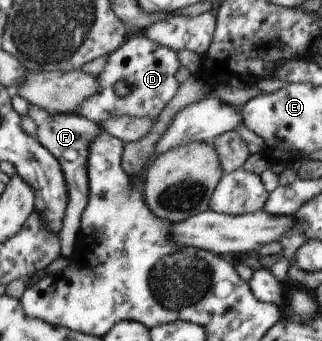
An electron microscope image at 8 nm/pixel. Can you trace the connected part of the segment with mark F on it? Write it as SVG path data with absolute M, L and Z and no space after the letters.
M29 105L26 116L36 126L35 139L54 156L65 174L65 184L67 187L68 201L65 209L65 216L62 220L62 227L56 236L60 245L60 256L69 258L74 251L75 243L80 238L80 216L85 208L88 195L88 182L86 173L86 158L89 145L96 139L102 131L99 124L92 123L86 118L75 113L69 114L47 114L39 107Z

